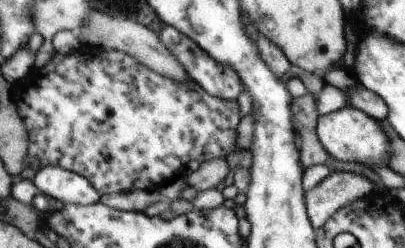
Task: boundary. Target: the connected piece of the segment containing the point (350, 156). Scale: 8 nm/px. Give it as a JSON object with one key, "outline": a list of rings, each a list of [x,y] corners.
{"outline":[[[351,104],[319,116],[316,120],[316,135],[326,153],[338,161],[356,162],[367,168],[386,166],[389,161],[389,136],[383,130],[383,124]]]}

